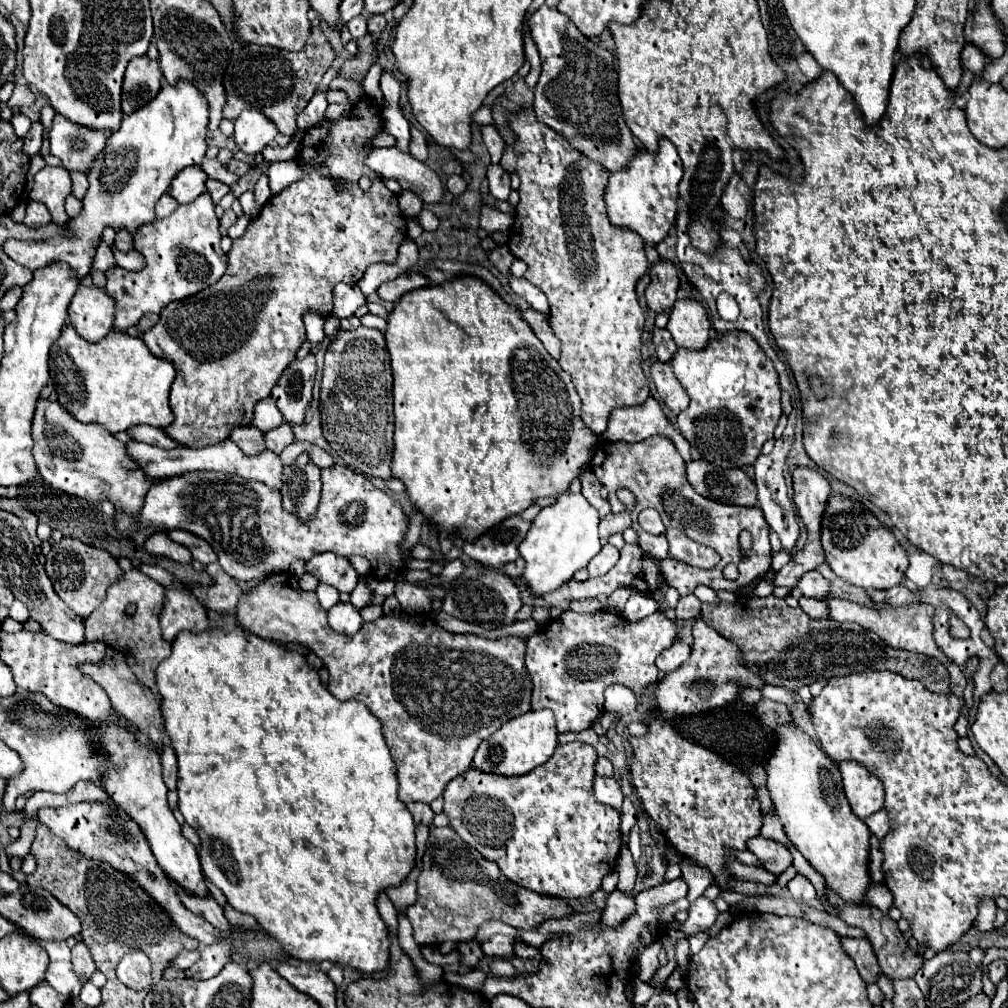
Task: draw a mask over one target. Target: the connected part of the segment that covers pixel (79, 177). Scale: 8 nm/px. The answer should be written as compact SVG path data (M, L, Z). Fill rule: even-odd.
M70 172L70 178L72 178L72 196L76 196L78 200L82 200L84 194L86 194L86 190L88 190L86 174L82 174L82 172Z

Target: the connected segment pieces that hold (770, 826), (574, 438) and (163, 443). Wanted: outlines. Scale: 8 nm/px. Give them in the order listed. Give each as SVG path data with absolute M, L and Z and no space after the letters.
M766 812L766 814L762 814L762 820L764 820L762 830L760 830L760 836L762 836L762 838L770 838L770 840L782 842L782 844L788 846L788 848L792 846L790 840L786 838L786 832L784 832L782 822L780 822L780 818L776 816L776 812Z
M462 276L452 278L450 282L442 282L436 286L424 286L414 292L404 294L396 304L394 310L388 314L386 326L386 346L392 360L392 376L394 376L394 462L392 462L392 476L402 480L412 504L424 512L438 528L442 530L458 530L454 534L462 538L474 540L494 524L502 522L508 516L516 516L518 512L526 510L532 500L544 496L556 496L566 492L570 482L580 474L580 468L590 462L594 456L600 436L596 436L580 418L580 396L570 382L570 376L560 368L560 364L544 350L542 342L536 338L534 330L528 322L520 316L516 308L506 304L482 278Z
M132 426L130 430L126 430L134 440L138 442L146 442L146 444L154 444L160 448L178 448L180 444L174 442L172 438L168 438L164 434L164 430L158 430L154 426Z

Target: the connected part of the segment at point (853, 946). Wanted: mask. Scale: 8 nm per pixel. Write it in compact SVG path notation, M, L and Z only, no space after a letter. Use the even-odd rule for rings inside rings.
M840 938L840 942L842 942L842 948L846 948L848 956L854 960L860 976L866 982L874 982L876 974L880 972L880 966L876 962L870 942L862 940L862 938Z

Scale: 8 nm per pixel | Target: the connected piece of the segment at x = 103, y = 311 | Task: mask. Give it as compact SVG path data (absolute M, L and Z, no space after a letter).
M80 286L70 302L70 324L88 342L100 342L114 328L116 302L104 288Z

